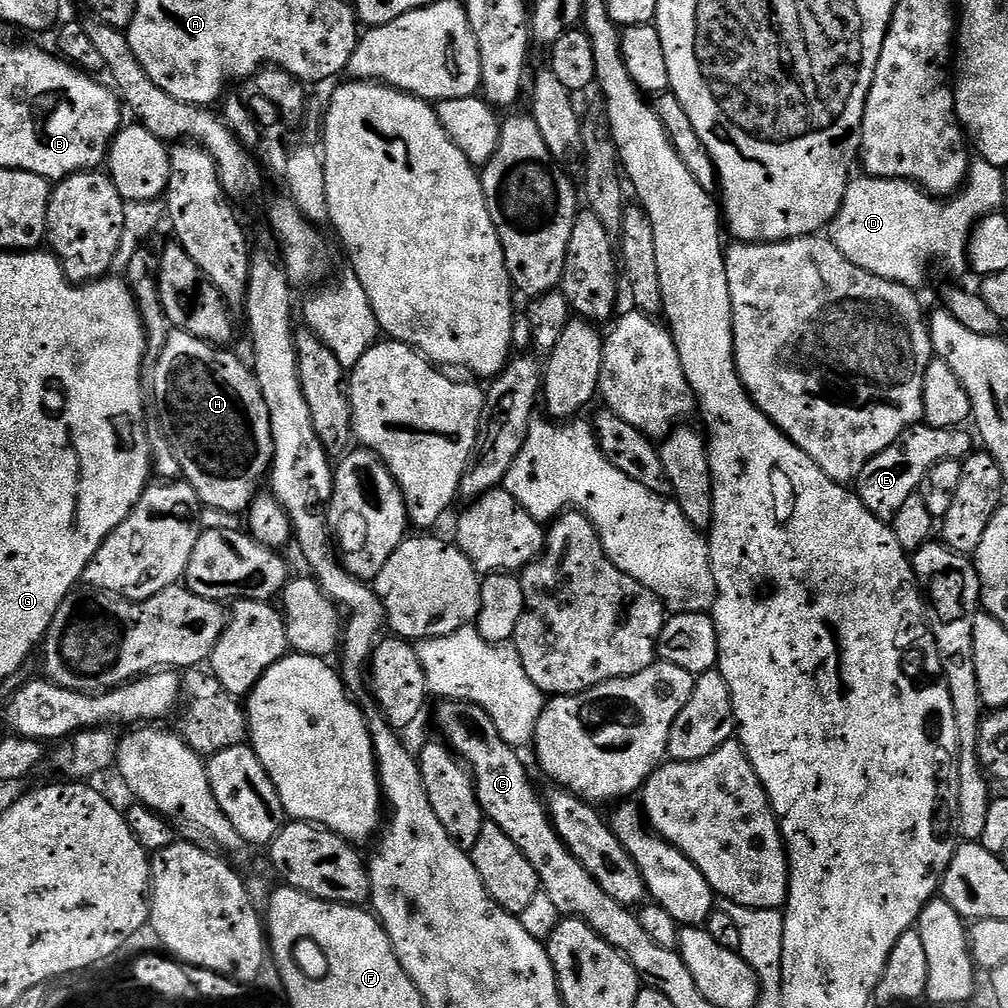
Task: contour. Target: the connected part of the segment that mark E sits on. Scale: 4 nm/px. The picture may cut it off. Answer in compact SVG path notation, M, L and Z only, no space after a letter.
M921 422L915 428L903 432L895 442L886 446L886 450L882 450L882 454L870 458L870 462L862 466L860 475L854 481L854 491L866 506L866 510L870 510L870 514L882 521L891 522L898 506L902 506L902 502L914 495L927 480L930 468L943 460L963 461L964 457L972 455L974 436L971 431L964 431L968 430L963 427L935 428Z

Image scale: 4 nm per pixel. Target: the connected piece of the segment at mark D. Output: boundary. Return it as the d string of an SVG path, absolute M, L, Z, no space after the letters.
M976 158L971 161L968 178L964 182L964 187L955 193L951 198L940 199L924 191L923 188L912 183L911 180L887 180L886 178L878 178L877 176L869 176L860 174L860 177L849 179L848 189L842 198L842 206L838 210L838 214L832 219L830 225L830 239L834 246L838 246L838 250L842 250L842 254L854 266L858 266L862 270L866 270L870 274L874 274L878 278L886 278L893 280L899 284L907 284L909 286L917 286L928 276L928 267L931 266L932 260L941 260L944 268L948 272L965 271L968 268L968 236L972 232L973 226L982 219L983 216L989 216L991 212L999 212L1005 206L1004 204L1004 176L1005 173L994 167L990 162Z

